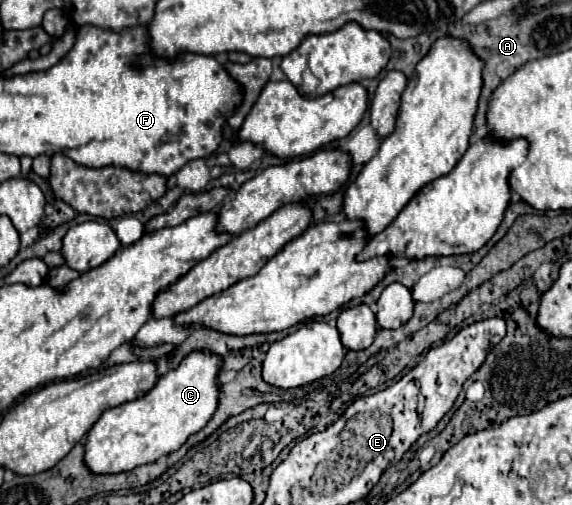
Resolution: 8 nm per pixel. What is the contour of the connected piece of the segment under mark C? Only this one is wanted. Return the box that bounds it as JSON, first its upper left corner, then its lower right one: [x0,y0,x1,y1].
[85,352,219,474]

